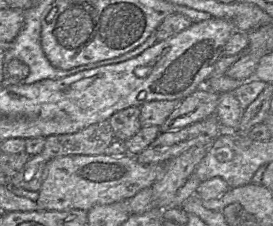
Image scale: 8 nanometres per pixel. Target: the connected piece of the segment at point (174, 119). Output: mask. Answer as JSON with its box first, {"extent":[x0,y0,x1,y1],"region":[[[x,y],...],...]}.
{"extent":[159,89,220,133],"region":[[[197,89],[182,99],[178,107],[159,127],[161,133],[182,129],[199,122],[209,116],[214,116],[218,106],[220,93]]]}

